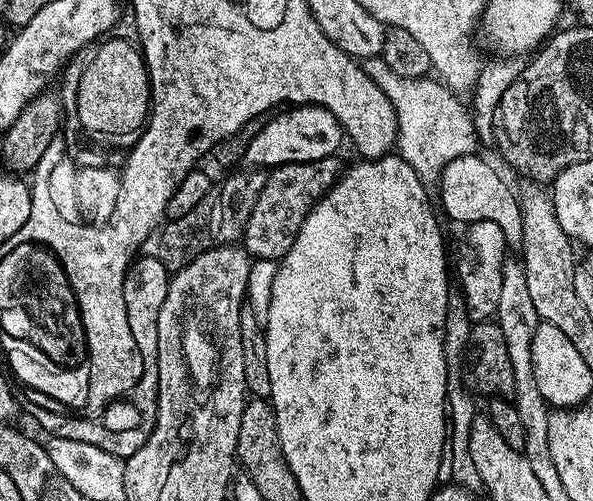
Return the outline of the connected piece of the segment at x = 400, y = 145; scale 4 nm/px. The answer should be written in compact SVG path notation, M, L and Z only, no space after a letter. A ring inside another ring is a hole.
M382 56L362 62L362 69L374 84L389 98L397 113L397 153L431 185L443 174L445 165L455 163L457 157L476 154L480 141L475 134L472 112L461 105L454 92L436 78L403 78L385 64Z

